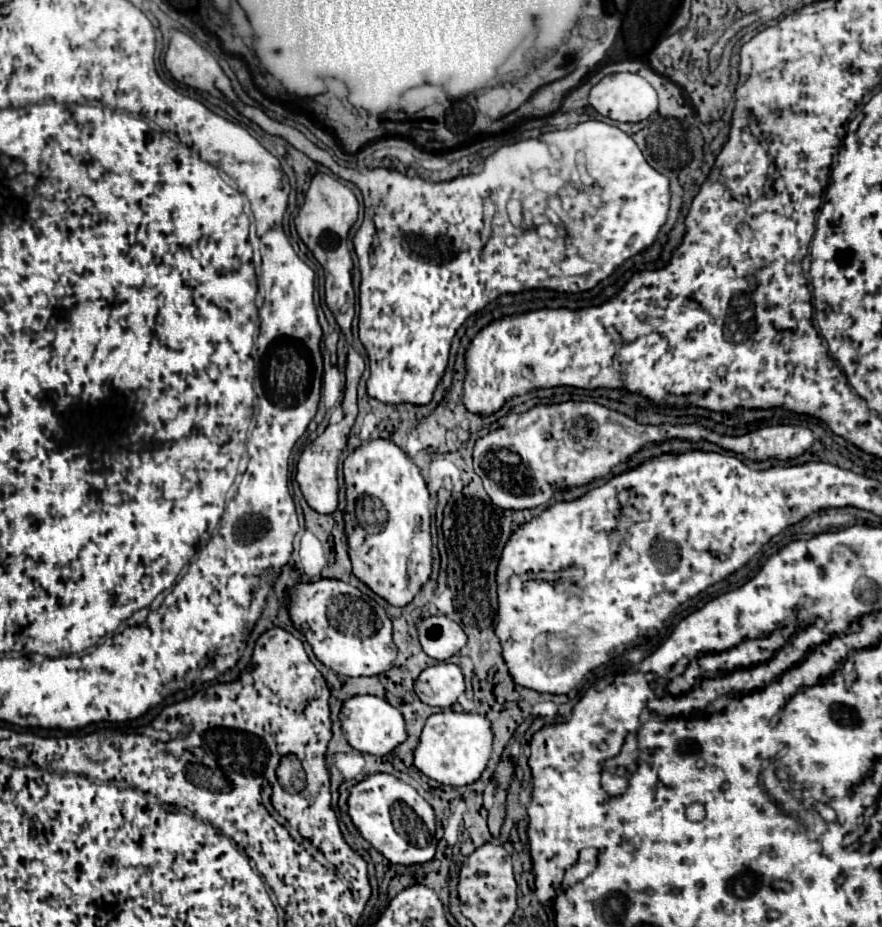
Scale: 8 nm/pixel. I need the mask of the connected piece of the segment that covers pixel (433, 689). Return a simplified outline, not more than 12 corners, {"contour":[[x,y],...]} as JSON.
{"contour":[[456,664],[420,672],[414,692],[428,706],[448,708],[464,694]]}

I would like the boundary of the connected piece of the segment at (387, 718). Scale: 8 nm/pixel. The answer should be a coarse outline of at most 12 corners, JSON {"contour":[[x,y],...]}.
{"contour":[[352,696],[348,744],[384,756],[406,740],[402,714],[378,696]]}

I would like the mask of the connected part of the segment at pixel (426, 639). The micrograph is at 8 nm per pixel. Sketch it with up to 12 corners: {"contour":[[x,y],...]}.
{"contour":[[448,616],[418,622],[418,640],[430,658],[446,660],[466,644]]}

